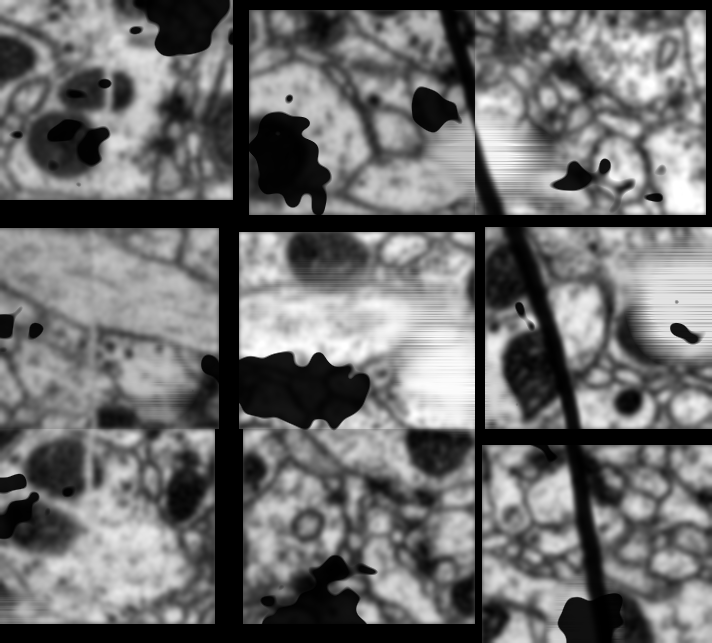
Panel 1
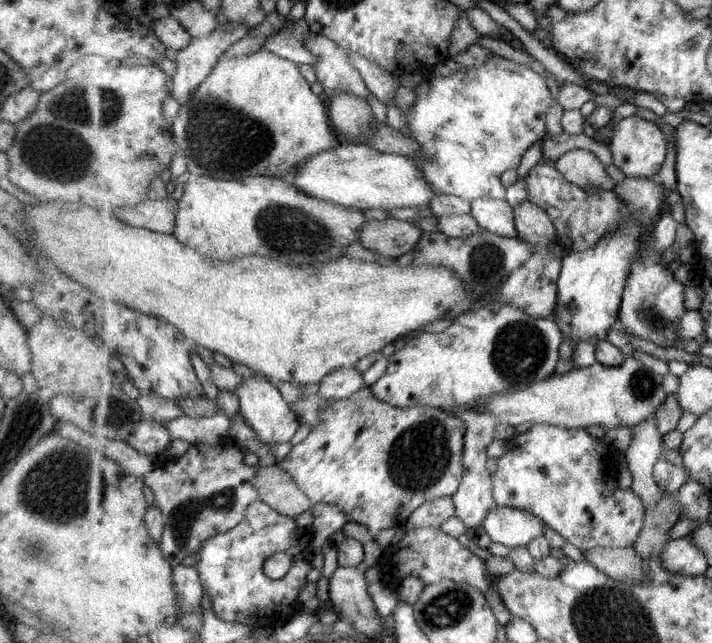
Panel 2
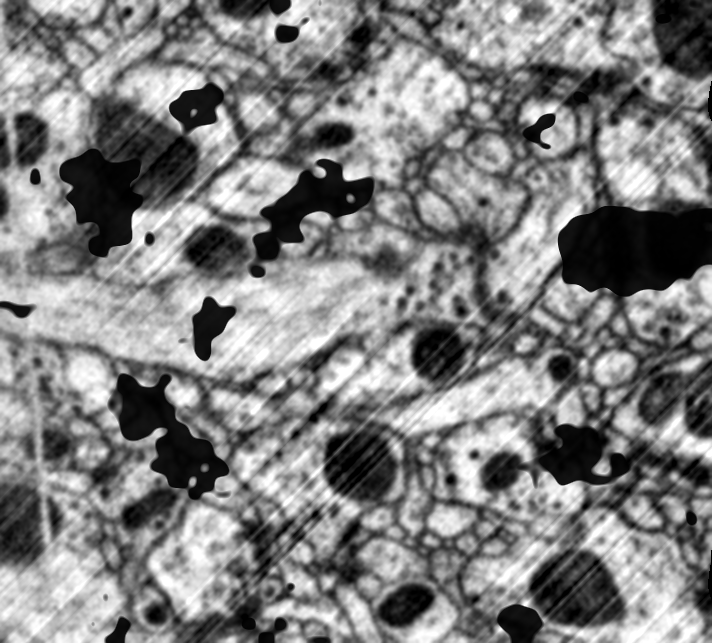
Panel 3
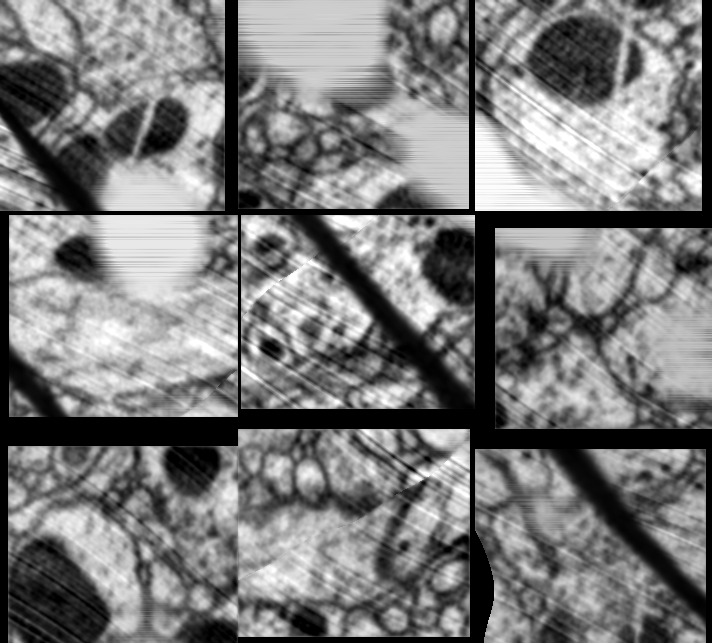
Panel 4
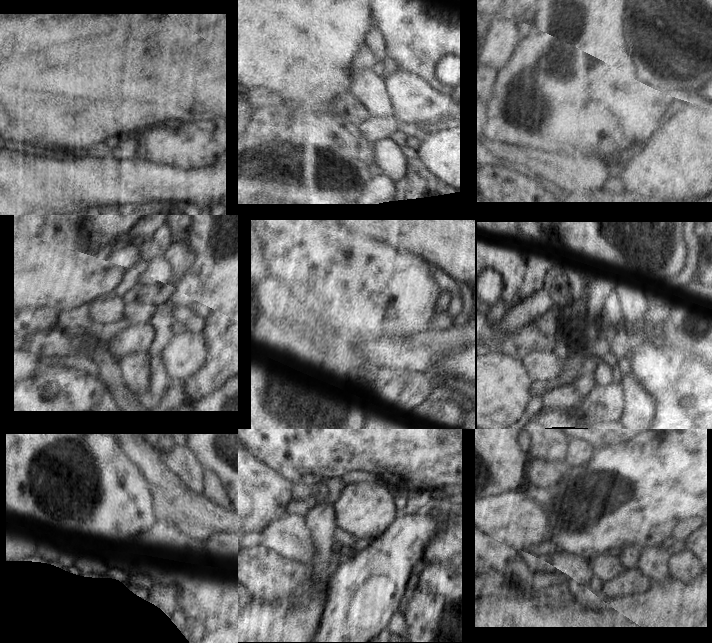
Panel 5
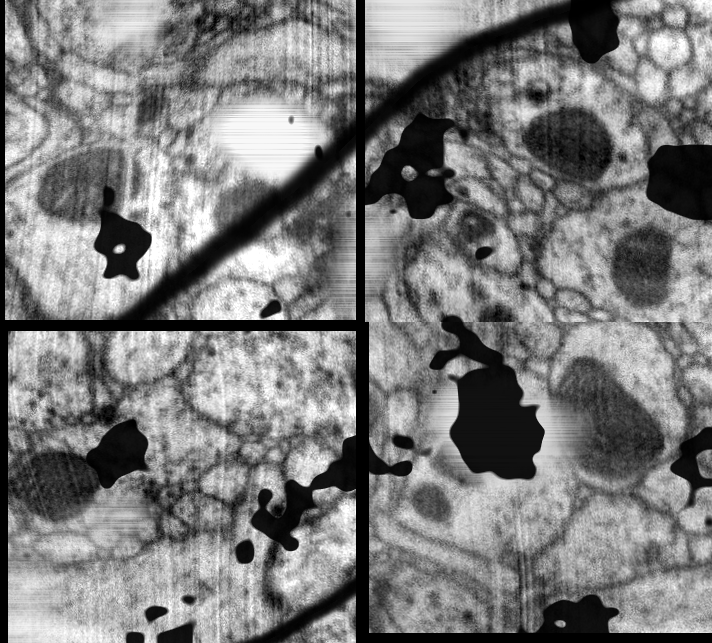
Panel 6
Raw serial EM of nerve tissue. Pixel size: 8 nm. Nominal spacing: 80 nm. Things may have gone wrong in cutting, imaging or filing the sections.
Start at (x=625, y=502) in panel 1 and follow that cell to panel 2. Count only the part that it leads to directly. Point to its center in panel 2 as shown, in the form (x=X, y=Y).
(x=647, y=448)

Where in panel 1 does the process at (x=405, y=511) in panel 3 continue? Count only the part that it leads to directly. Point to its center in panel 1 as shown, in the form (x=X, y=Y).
(x=500, y=385)

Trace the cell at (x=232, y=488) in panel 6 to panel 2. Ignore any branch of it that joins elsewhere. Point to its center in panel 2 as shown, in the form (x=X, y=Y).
(x=582, y=167)

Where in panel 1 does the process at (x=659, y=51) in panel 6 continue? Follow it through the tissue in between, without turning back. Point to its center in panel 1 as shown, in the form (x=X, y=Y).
(x=692, y=404)

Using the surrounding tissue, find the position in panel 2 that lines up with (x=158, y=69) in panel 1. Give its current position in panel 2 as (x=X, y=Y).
(x=141, y=88)

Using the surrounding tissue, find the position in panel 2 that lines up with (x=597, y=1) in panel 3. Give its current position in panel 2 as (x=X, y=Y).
(x=703, y=28)

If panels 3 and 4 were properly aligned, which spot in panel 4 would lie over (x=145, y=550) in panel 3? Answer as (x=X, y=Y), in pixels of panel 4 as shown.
(x=246, y=295)

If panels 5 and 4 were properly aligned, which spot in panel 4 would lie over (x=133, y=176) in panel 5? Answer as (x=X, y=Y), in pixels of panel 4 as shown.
(x=222, y=408)

